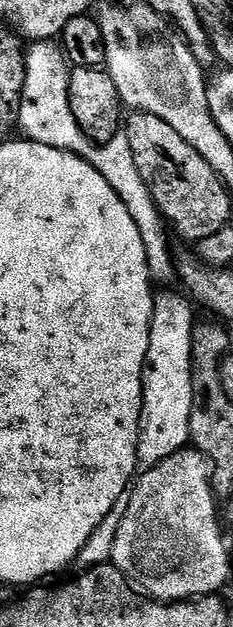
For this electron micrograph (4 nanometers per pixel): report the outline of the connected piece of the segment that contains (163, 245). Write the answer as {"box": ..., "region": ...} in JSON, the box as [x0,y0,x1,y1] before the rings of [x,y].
{"box":[19,41,177,283],"region":[[[56,41],[33,42],[25,55],[25,87],[21,97],[21,117],[19,130],[30,142],[47,144],[51,148],[59,148],[87,160],[111,188],[127,204],[127,212],[131,212],[131,220],[139,228],[139,236],[143,239],[143,248],[147,248],[147,268],[149,277],[154,283],[174,281],[177,278],[177,265],[173,262],[174,247],[169,247],[170,229],[164,216],[159,212],[143,176],[139,176],[139,168],[135,168],[135,156],[131,152],[131,144],[124,132],[112,138],[110,142],[93,142],[75,124],[75,116],[71,112],[69,99],[69,71],[67,58],[62,47]]]}

